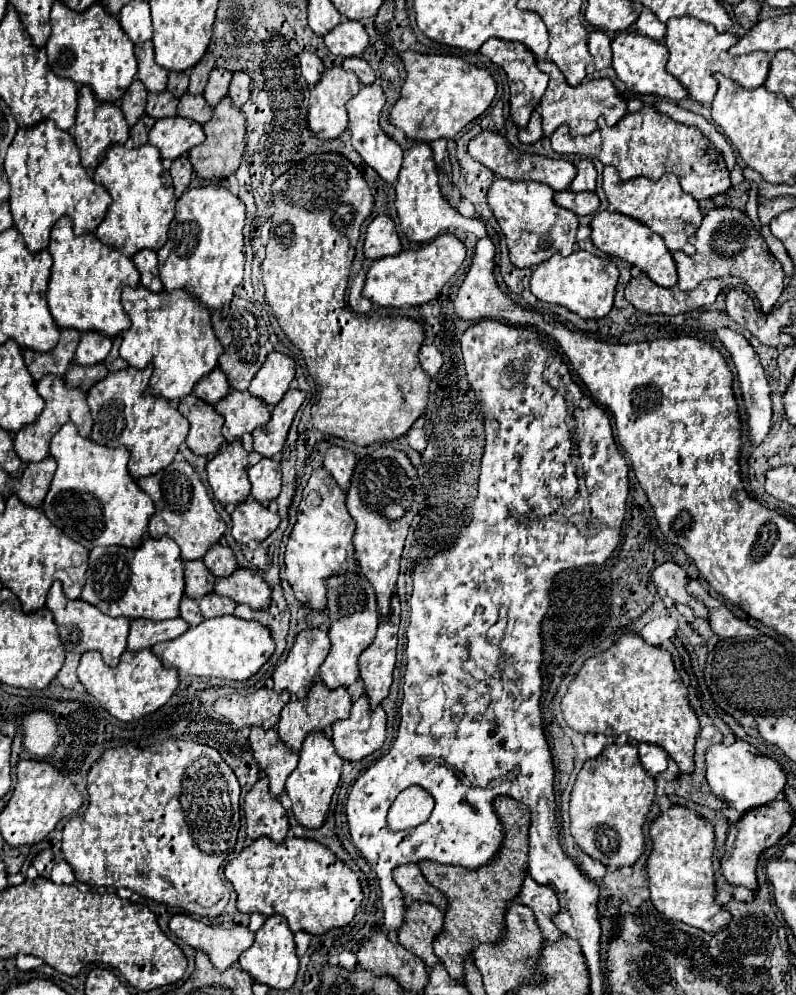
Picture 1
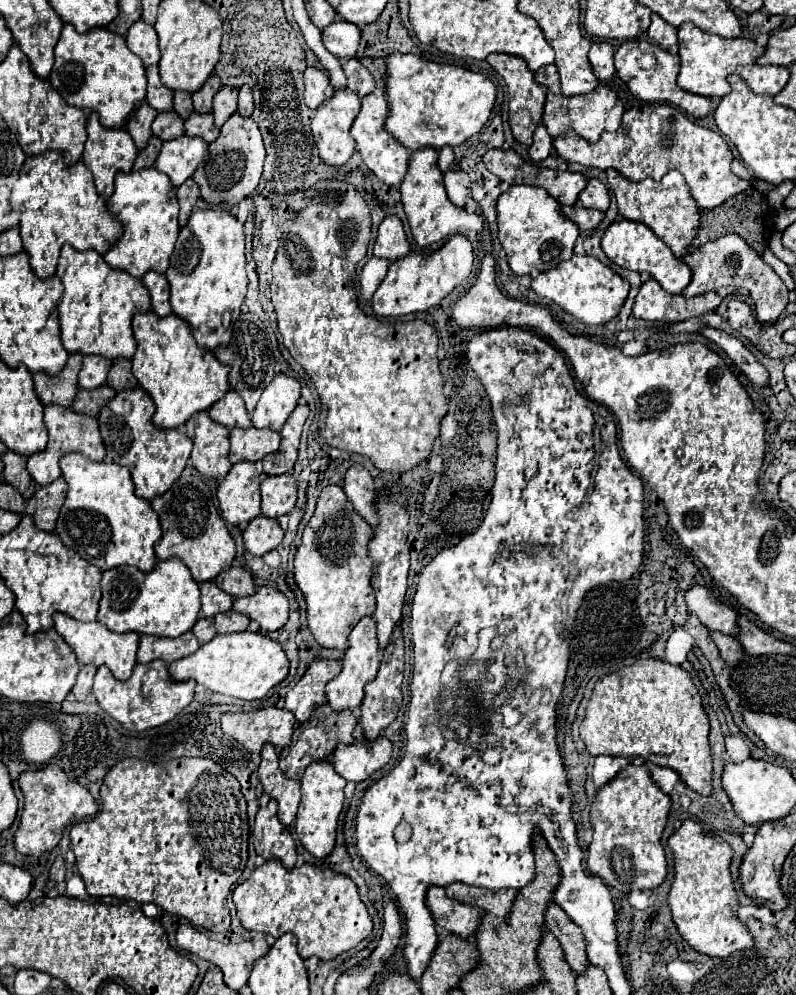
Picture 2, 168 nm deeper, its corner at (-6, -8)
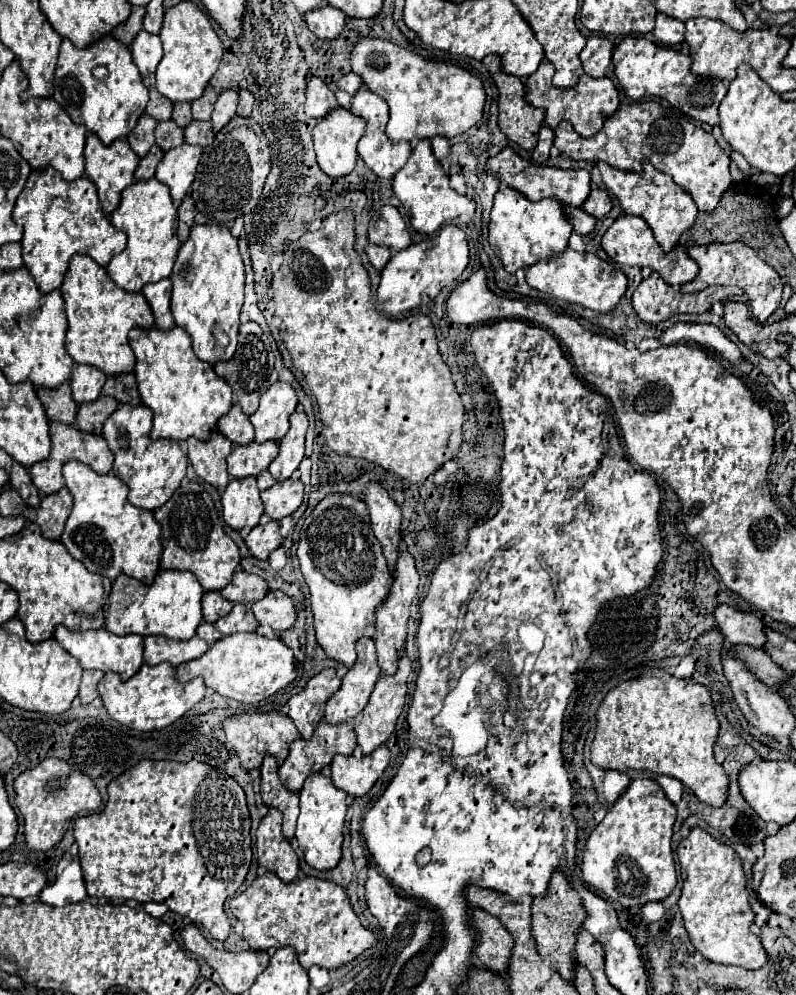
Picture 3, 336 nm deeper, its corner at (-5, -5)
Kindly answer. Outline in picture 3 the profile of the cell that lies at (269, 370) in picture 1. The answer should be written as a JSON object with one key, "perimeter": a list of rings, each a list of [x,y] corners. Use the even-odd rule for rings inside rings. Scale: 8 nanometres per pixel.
{"perimeter":[[[274,383],[262,397],[258,411],[250,417],[256,429],[256,441],[280,441],[290,425],[288,417],[296,409],[296,391],[288,383]]]}

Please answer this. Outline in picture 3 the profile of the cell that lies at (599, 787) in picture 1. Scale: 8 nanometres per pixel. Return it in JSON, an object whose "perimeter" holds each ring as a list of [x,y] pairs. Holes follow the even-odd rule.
{"perimeter":[[[634,779],[586,841],[580,865],[584,883],[628,909],[664,901],[676,887],[672,857],[674,821],[676,807],[666,801],[662,789],[650,779]]]}

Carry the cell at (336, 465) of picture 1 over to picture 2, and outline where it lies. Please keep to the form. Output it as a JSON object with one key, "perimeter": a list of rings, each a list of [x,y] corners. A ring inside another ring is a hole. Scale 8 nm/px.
{"perimeter":[[[359,464],[351,466],[343,478],[343,490],[349,502],[355,506],[355,512],[375,528],[375,512],[371,512],[371,496],[375,496],[375,482],[371,474]]]}

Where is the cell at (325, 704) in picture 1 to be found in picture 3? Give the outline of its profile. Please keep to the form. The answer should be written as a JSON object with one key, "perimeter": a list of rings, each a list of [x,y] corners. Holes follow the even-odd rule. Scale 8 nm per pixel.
{"perimeter":[[[320,721],[318,729],[314,731],[314,737],[310,741],[302,741],[302,737],[300,737],[294,743],[290,743],[290,753],[280,767],[280,781],[288,791],[298,793],[302,789],[302,783],[306,781],[306,777],[310,777],[312,773],[320,773],[326,765],[332,763],[334,755],[346,755],[346,757],[352,755],[354,747],[356,747],[356,733],[354,733],[352,723],[328,725],[326,721]]]}

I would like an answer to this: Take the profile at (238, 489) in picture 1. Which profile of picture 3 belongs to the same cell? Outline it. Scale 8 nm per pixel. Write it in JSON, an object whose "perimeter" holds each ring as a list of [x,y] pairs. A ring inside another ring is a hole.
{"perimeter":[[[256,477],[246,479],[232,479],[222,493],[222,517],[224,523],[234,529],[242,531],[244,527],[252,529],[258,525],[260,515],[264,513],[260,501],[260,489],[256,485]]]}

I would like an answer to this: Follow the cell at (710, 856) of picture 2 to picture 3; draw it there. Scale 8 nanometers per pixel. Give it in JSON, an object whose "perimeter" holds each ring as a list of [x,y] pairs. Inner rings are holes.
{"perimeter":[[[694,827],[678,847],[678,861],[684,881],[678,907],[694,947],[714,963],[762,969],[768,963],[768,953],[750,931],[756,915],[748,905],[746,875],[736,851],[710,837],[704,829]]]}

